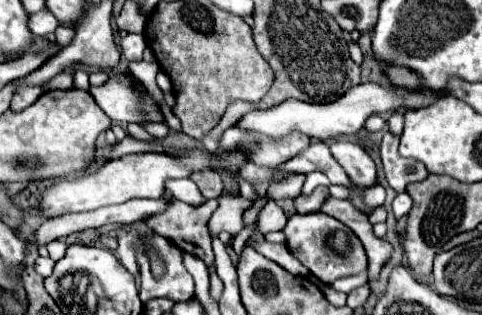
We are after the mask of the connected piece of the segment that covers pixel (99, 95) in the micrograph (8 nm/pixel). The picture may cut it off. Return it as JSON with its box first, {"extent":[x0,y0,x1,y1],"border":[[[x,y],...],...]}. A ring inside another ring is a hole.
{"extent":[89,79,161,123],"border":[[[109,79],[105,85],[101,87],[91,87],[89,93],[93,95],[93,99],[97,101],[97,105],[115,121],[115,123],[141,123],[141,121],[161,121],[161,113],[155,107],[151,97],[141,97],[133,85],[131,79]]]}

